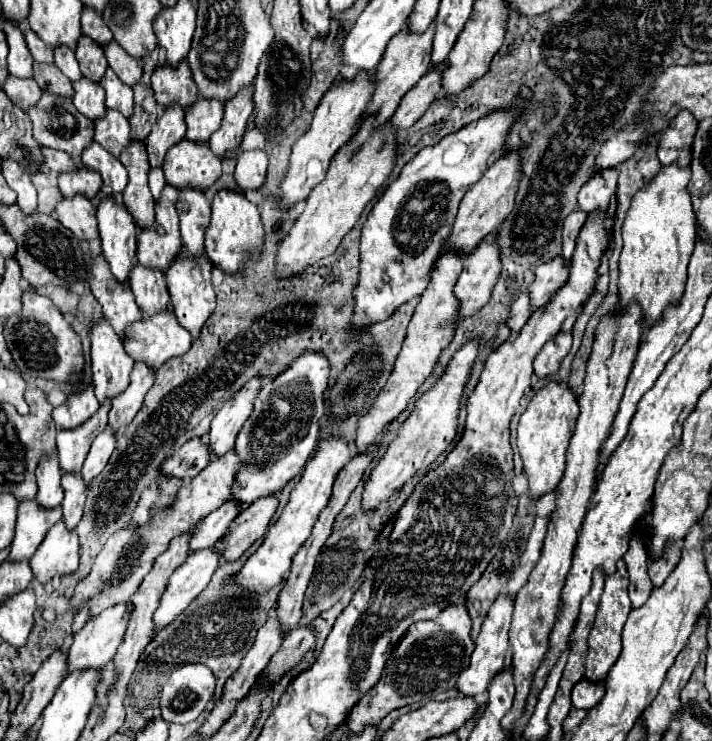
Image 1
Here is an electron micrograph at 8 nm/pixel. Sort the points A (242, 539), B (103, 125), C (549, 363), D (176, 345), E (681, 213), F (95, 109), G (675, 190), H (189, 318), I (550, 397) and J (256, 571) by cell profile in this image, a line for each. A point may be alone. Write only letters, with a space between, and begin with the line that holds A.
A
B
C
D
E G
F
H
I
J

